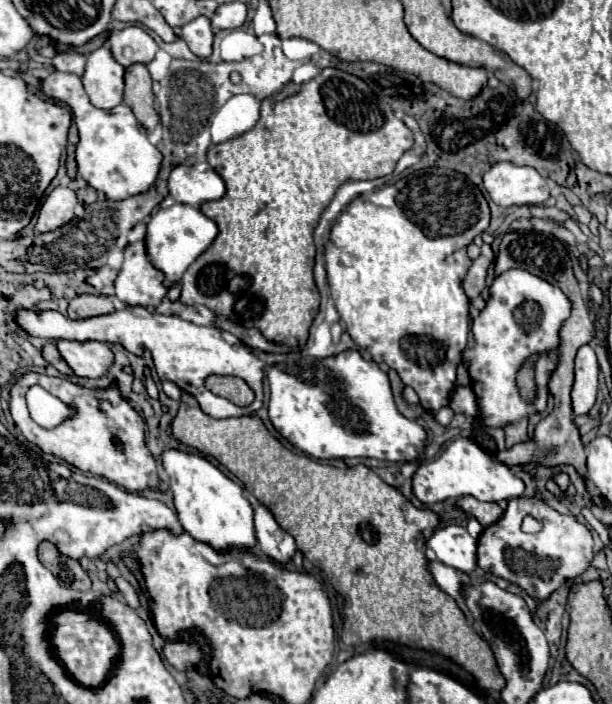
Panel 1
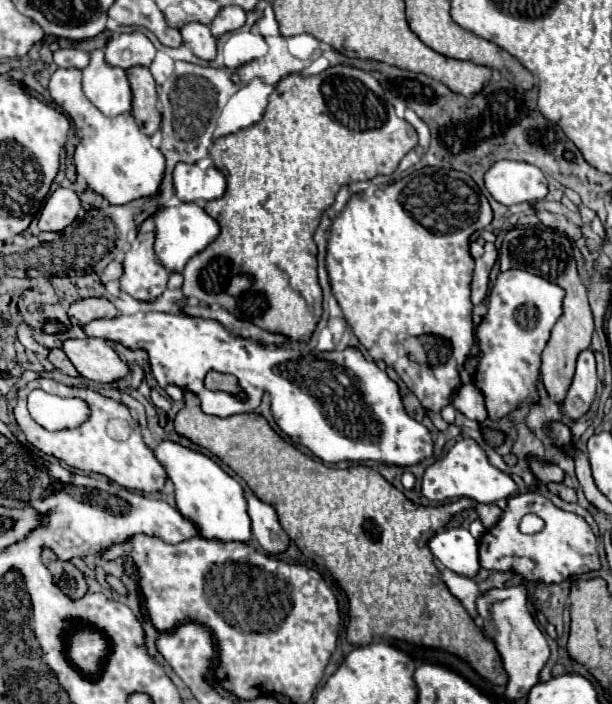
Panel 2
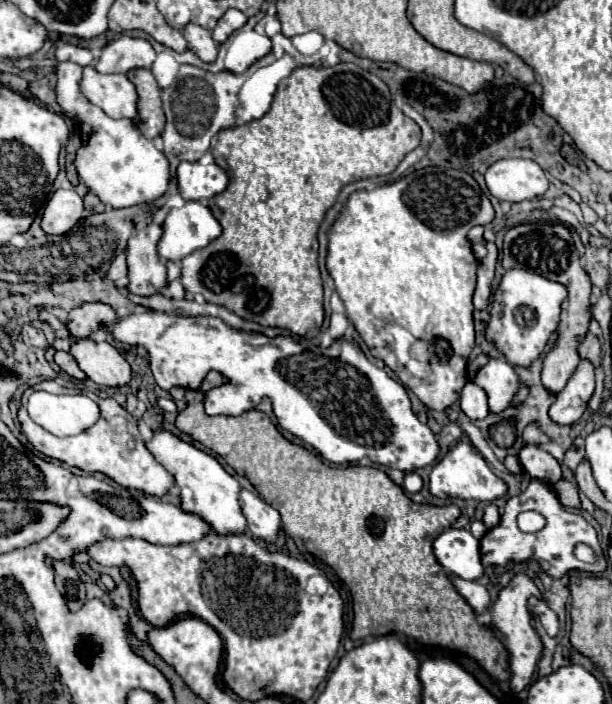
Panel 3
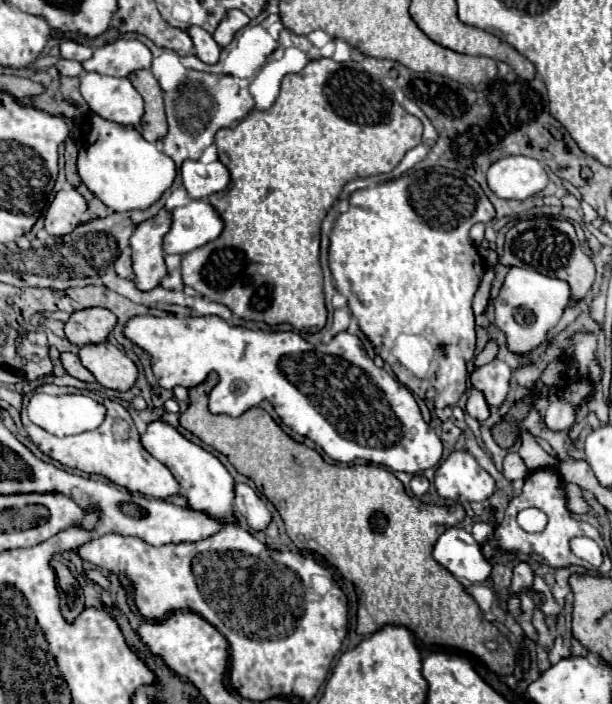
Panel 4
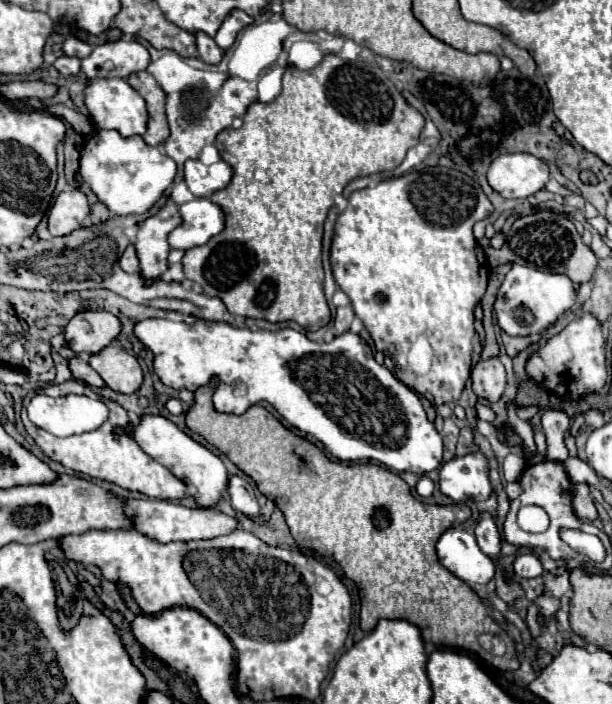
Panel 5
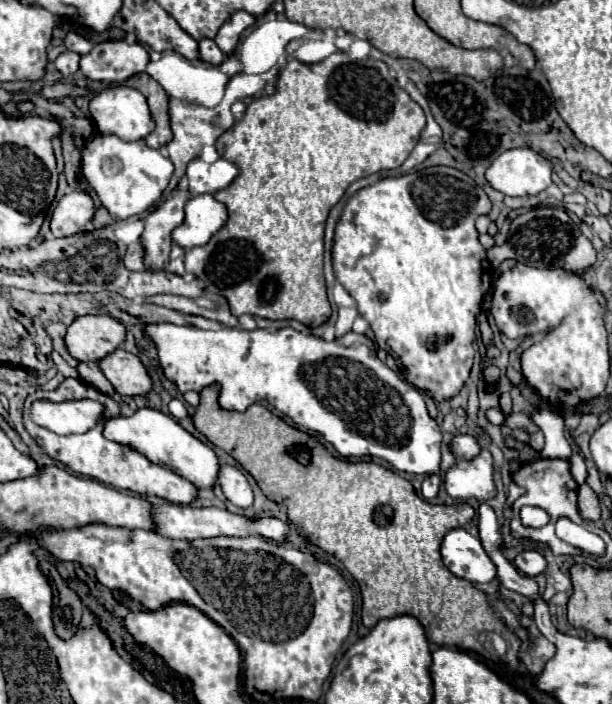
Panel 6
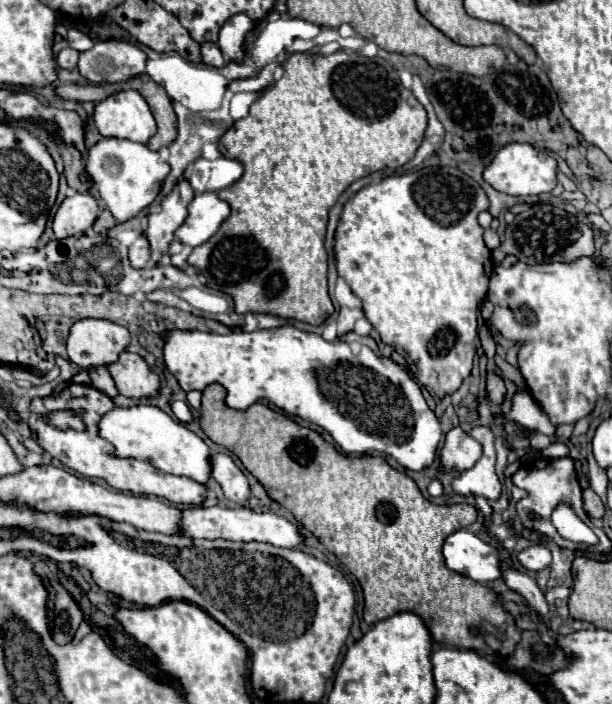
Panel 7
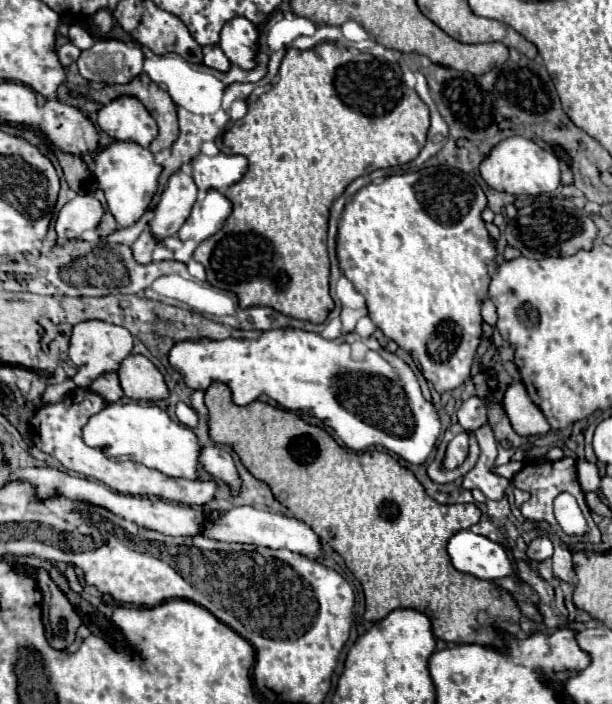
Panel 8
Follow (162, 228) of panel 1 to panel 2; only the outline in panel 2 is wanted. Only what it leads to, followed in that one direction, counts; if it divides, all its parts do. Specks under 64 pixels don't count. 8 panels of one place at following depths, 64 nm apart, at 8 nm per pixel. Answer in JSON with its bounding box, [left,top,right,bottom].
[154,202,220,272]

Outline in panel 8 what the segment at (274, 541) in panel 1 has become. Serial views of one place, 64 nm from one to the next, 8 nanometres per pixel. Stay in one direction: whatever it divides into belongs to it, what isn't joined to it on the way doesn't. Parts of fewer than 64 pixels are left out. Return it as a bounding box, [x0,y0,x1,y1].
[200,446,240,494]

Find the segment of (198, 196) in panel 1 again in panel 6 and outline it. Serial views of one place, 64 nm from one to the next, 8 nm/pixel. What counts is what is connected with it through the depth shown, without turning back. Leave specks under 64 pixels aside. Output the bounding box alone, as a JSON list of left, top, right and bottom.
[186,158,238,194]

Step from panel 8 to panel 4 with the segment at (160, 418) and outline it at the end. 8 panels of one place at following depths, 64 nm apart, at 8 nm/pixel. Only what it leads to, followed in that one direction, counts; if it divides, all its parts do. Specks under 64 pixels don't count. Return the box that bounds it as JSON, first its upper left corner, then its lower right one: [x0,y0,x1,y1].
[140,420,236,522]

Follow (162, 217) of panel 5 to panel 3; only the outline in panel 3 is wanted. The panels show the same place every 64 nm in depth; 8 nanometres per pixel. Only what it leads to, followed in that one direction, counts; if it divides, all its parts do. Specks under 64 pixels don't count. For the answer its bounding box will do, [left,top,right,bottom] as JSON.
[128,224,166,296]

